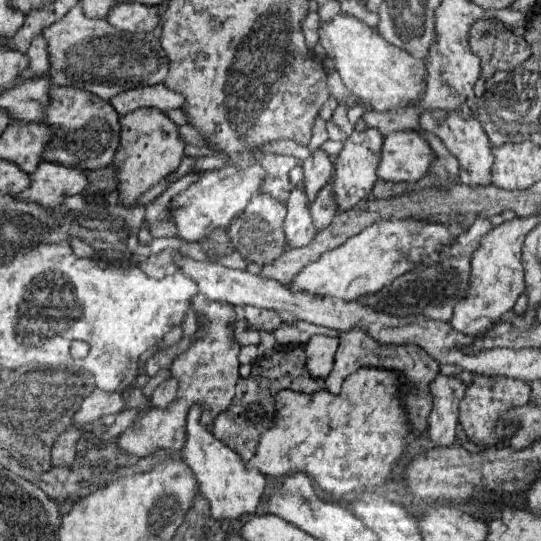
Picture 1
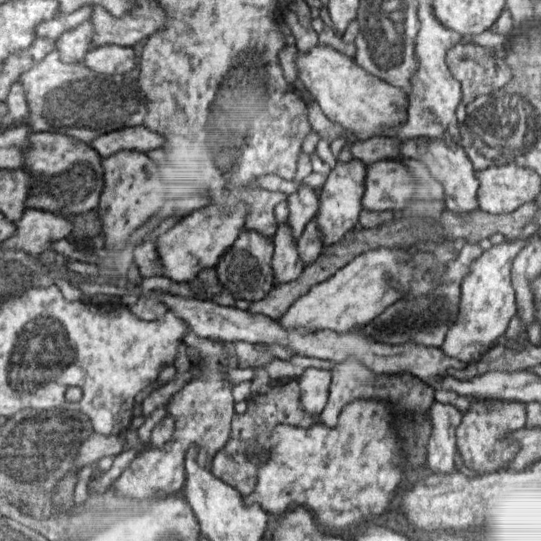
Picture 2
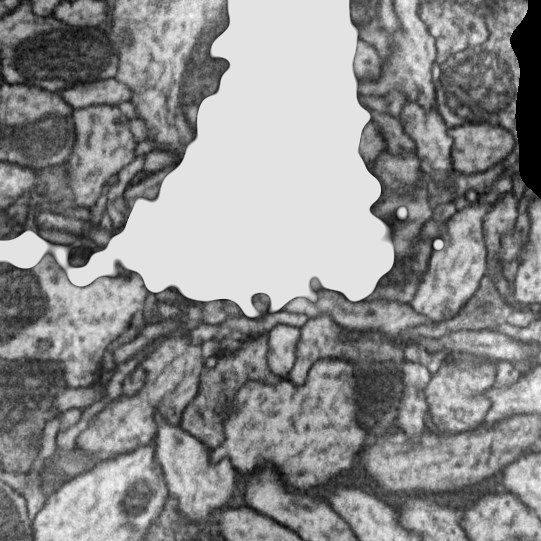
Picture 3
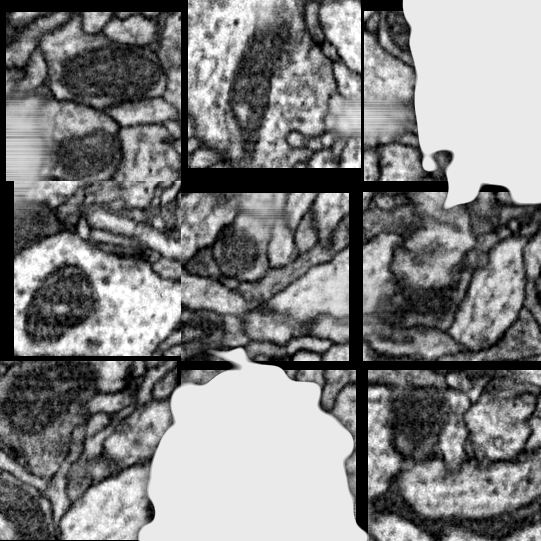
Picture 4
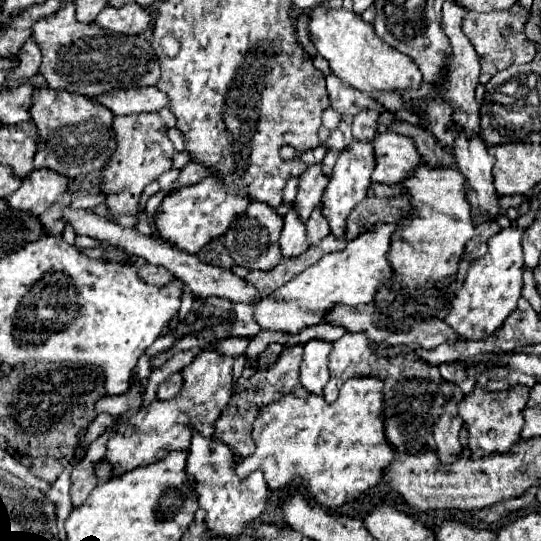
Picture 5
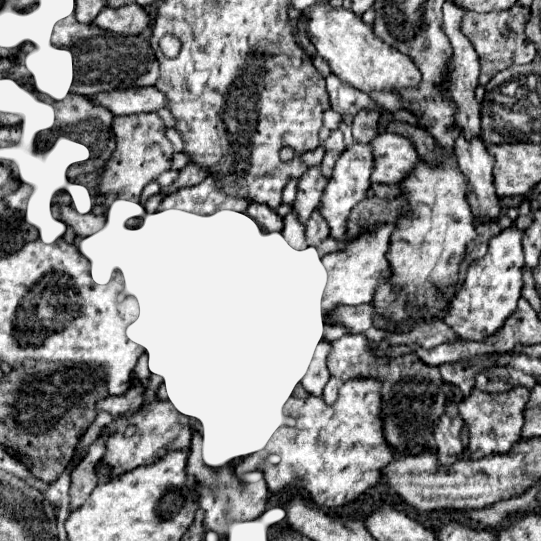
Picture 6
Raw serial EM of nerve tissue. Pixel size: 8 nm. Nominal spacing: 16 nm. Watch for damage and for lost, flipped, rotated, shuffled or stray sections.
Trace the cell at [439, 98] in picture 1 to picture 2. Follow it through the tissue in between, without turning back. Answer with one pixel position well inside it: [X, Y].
[433, 113]

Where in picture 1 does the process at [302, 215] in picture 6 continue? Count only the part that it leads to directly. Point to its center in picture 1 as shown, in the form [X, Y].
[317, 171]

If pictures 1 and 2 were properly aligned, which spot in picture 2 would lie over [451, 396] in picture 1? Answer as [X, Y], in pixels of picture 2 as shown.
[448, 422]

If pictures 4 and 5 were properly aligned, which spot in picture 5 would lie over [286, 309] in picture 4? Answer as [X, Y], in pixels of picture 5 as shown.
[299, 297]

